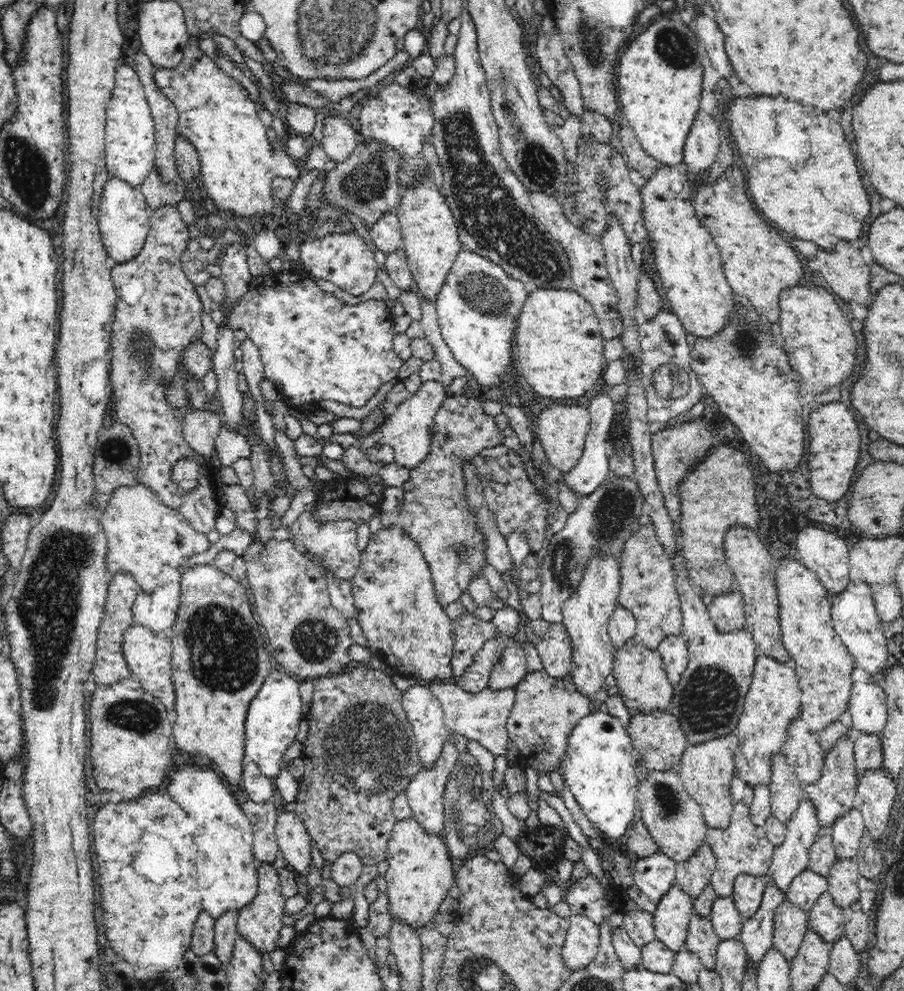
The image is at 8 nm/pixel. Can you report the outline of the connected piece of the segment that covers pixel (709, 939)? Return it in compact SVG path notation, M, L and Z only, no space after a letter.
M693 913L690 916L686 932L687 938L684 948L699 957L704 969L716 970L717 960L715 952L721 939L716 935L711 920Z

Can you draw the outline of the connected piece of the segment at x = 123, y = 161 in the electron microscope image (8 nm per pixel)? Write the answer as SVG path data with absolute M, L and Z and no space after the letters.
M120 64L115 87L108 103L105 127L105 163L110 177L116 177L139 188L155 166L156 129L145 90L138 73L129 64Z

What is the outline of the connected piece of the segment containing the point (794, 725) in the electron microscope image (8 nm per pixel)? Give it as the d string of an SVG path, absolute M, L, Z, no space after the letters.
M800 716L790 722L781 752L785 761L795 770L802 784L814 784L822 776L825 752L820 747L818 734L812 733L810 727L800 719Z

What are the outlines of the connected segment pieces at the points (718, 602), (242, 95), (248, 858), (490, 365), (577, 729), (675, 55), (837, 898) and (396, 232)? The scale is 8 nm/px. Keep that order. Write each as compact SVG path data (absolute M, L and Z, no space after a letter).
M726 592L714 597L710 604L709 617L722 632L744 630L745 607L740 592Z
M190 35L190 37L191 38L188 40L187 48L183 51L183 60L174 67L155 68L154 80L157 82L157 85L161 87L161 91L166 95L166 98L169 98L170 102L173 102L173 105L178 111L178 132L184 135L185 138L188 138L189 141L197 147L199 161L201 164L201 180L202 184L206 187L209 205L213 207L215 212L223 215L227 213L229 218L235 216L246 216L246 218L252 218L252 216L266 216L266 214L268 214L276 220L278 218L278 207L276 197L272 194L272 180L274 180L276 176L280 176L280 178L291 178L293 181L296 181L302 173L302 170L298 168L299 163L290 158L283 147L276 147L272 145L270 140L268 140L268 136L266 135L268 134L267 127L259 120L256 112L256 105L254 101L252 101L248 91L246 91L246 88L244 88L239 81L236 81L236 79L226 75L226 73L222 71L220 65L218 65L217 60L209 58L200 51L200 40L198 35Z
M182 766L172 776L168 784L168 792L179 808L186 810L188 816L198 818L202 822L202 830L194 834L194 844L197 846L196 872L199 891L202 897L202 908L212 918L219 918L227 909L238 911L246 903L250 903L258 890L257 864L253 855L253 828L249 818L244 816L242 807L234 800L230 790L222 784L220 776L212 770L198 770L196 766Z
M465 248L458 252L434 303L444 342L450 347L453 357L470 372L472 382L480 390L491 392L500 388L501 383L506 382L515 370L515 362L512 360L512 336L514 328L516 329L518 310L522 310L522 302L528 294L522 282L510 277L486 257L480 257Z
M602 708L580 718L570 733L561 762L562 778L602 838L620 838L636 812L640 782L634 771L635 746L620 720Z
M680 19L656 20L622 54L618 72L620 110L648 155L666 166L682 165L682 148L700 109L702 62L696 52L699 38Z
M837 858L825 878L828 881L827 891L840 908L848 908L850 904L859 902L858 880L861 874L854 858L846 858L846 860Z
M394 211L387 212L374 224L369 225L368 232L376 248L386 255L402 246L401 226Z

